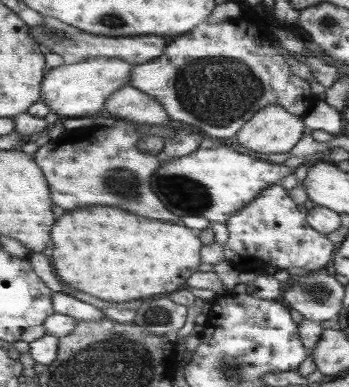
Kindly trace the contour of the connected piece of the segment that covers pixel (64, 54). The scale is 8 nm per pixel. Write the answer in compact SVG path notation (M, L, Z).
M48 17L44 21L44 25L40 25L36 29L30 28L30 31L32 37L40 43L44 53L50 51L59 55L66 65L81 63L98 57L119 58L132 65L140 65L140 63L149 63L162 57L169 46L164 37L100 37L94 33L90 35L90 33L74 29L72 25L66 25L58 19L52 19L52 17Z

